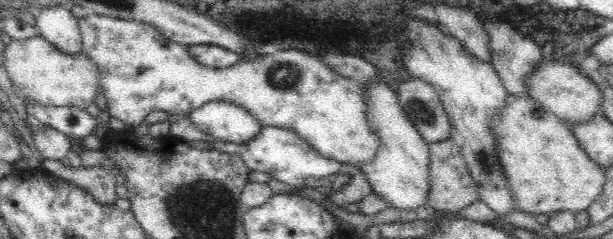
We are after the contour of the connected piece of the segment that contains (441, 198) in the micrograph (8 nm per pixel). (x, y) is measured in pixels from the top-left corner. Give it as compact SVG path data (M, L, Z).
M450 139L430 143L428 147L430 161L428 163L428 179L430 191L428 191L428 205L435 211L443 214L454 213L466 209L468 205L479 199L477 183L472 179L467 165L464 163L459 147Z

